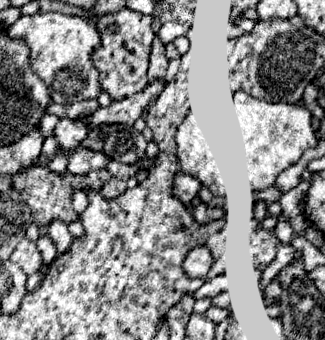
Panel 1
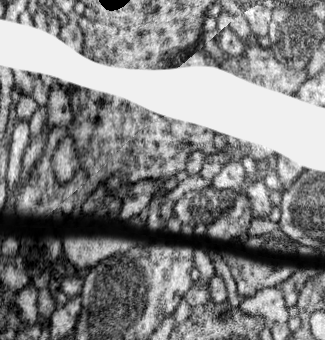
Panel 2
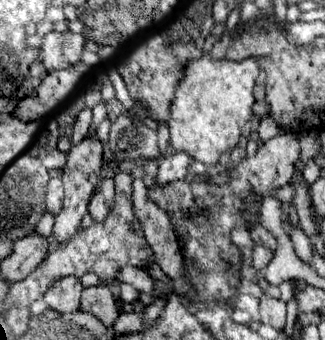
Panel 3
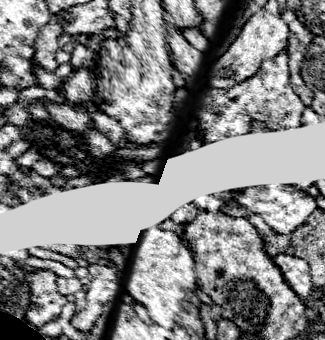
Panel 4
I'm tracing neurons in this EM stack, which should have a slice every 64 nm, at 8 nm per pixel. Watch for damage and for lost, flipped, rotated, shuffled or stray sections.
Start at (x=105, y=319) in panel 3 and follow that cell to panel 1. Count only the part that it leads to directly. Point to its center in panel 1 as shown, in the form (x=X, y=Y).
(x=26, y=253)

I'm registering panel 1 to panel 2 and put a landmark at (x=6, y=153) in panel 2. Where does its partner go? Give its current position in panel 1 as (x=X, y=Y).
(x=269, y=292)

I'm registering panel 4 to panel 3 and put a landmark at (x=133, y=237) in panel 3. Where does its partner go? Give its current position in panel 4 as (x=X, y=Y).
(x=137, y=114)

